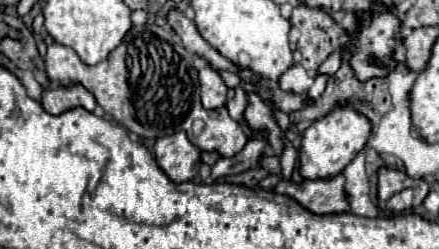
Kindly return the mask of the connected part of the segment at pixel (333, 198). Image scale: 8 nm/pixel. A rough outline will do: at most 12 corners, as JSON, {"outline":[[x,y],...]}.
{"outline":[[344,176],[280,180],[276,194],[290,196],[314,214],[348,212]]}

